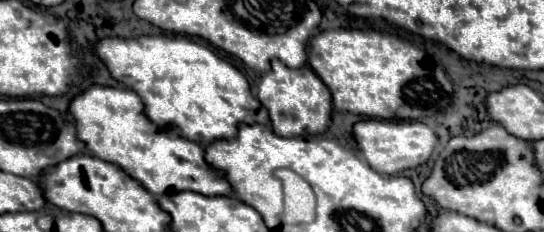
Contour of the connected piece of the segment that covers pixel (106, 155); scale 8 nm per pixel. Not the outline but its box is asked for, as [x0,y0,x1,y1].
[68,84,232,196]

